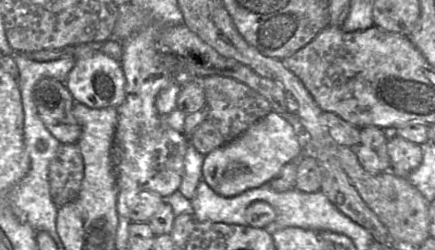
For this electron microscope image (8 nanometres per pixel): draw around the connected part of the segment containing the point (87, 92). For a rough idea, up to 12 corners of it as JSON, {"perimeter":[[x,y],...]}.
{"perimeter":[[100,51],[76,59],[64,84],[91,109],[125,99],[120,62]]}

